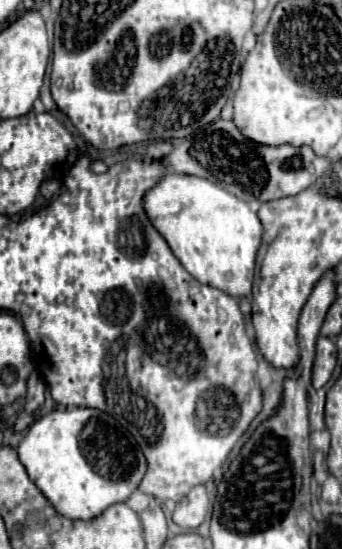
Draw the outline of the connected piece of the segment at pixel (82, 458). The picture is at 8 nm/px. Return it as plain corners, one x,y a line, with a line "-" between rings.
94,408
54,410
38,418
28,426
18,456
56,512
72,520
96,518
108,506
126,502
146,472
146,460
134,436
110,414

